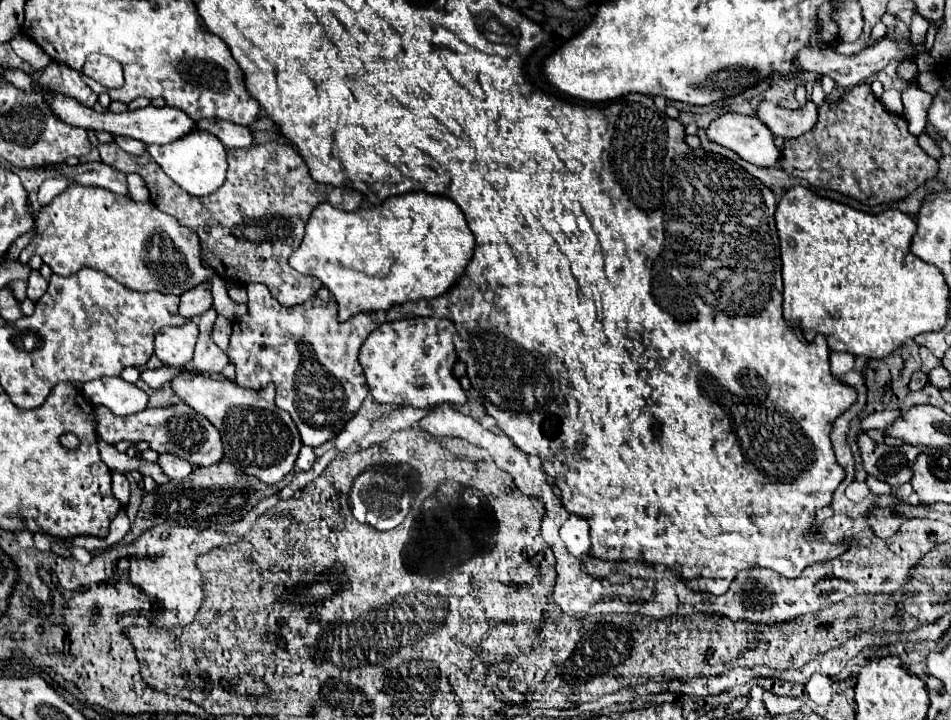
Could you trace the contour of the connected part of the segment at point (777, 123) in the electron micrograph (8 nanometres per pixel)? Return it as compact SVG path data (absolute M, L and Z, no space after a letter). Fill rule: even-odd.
M762 100L760 110L756 112L758 120L764 122L772 130L772 134L780 138L794 138L808 132L816 124L816 114L818 108L810 100L798 110L788 110L774 102Z

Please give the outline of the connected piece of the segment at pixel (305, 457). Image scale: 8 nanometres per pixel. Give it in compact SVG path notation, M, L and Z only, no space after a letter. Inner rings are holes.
M302 446L300 448L300 454L298 454L298 460L296 460L296 466L300 468L300 470L310 470L310 466L314 464L314 450L312 448L308 448L308 446Z

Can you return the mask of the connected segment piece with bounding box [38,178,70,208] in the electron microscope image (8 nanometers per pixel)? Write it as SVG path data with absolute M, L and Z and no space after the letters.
M48 178L48 180L44 180L42 186L38 188L38 204L40 204L40 208L48 206L52 202L52 198L56 194L60 194L68 184L70 182L66 178Z

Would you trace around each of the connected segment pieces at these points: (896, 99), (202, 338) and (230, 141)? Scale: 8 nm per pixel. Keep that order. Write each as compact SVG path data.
M890 89L885 90L880 97L880 101L888 112L896 115L901 115L903 111L903 104L901 100L901 92Z
M208 310L200 316L200 336L198 336L198 342L196 342L196 350L194 350L194 358L192 358L192 366L200 372L208 372L208 374L216 374L216 372L222 372L224 366L228 364L228 356L218 350L218 346L212 342L210 338L210 330L212 330L212 324L216 320L216 310Z
M218 118L200 120L200 130L208 130L216 138L220 138L224 148L250 148L254 144L250 128L232 122L220 122Z

